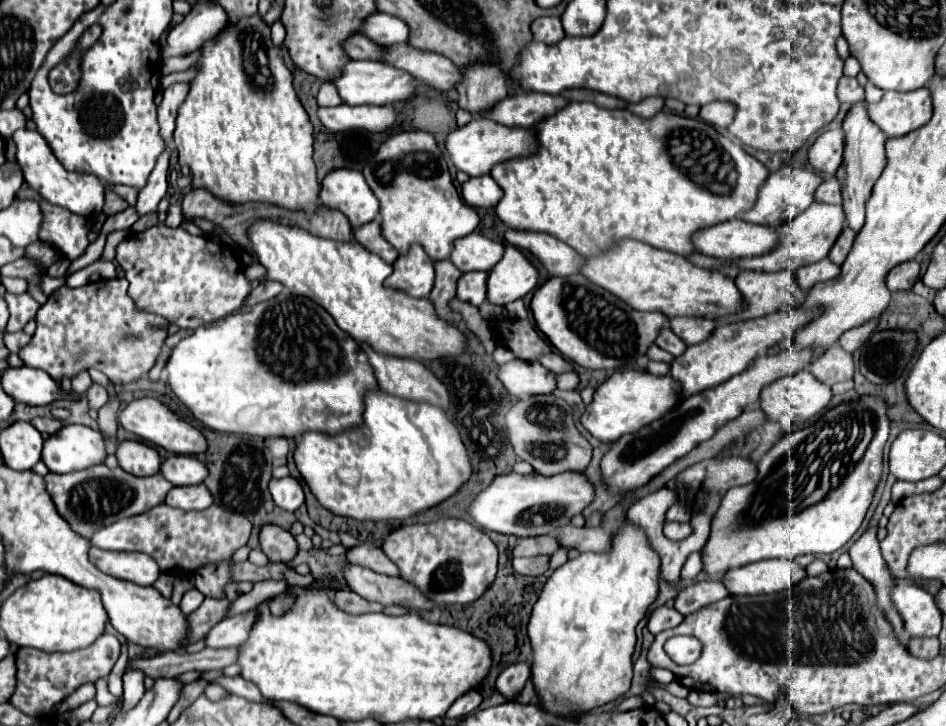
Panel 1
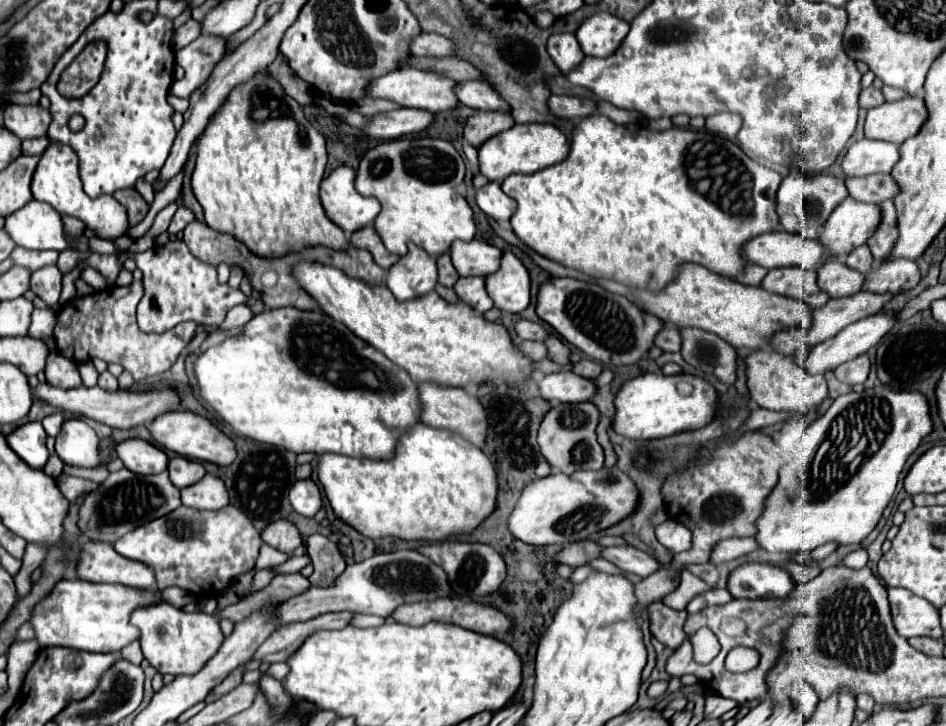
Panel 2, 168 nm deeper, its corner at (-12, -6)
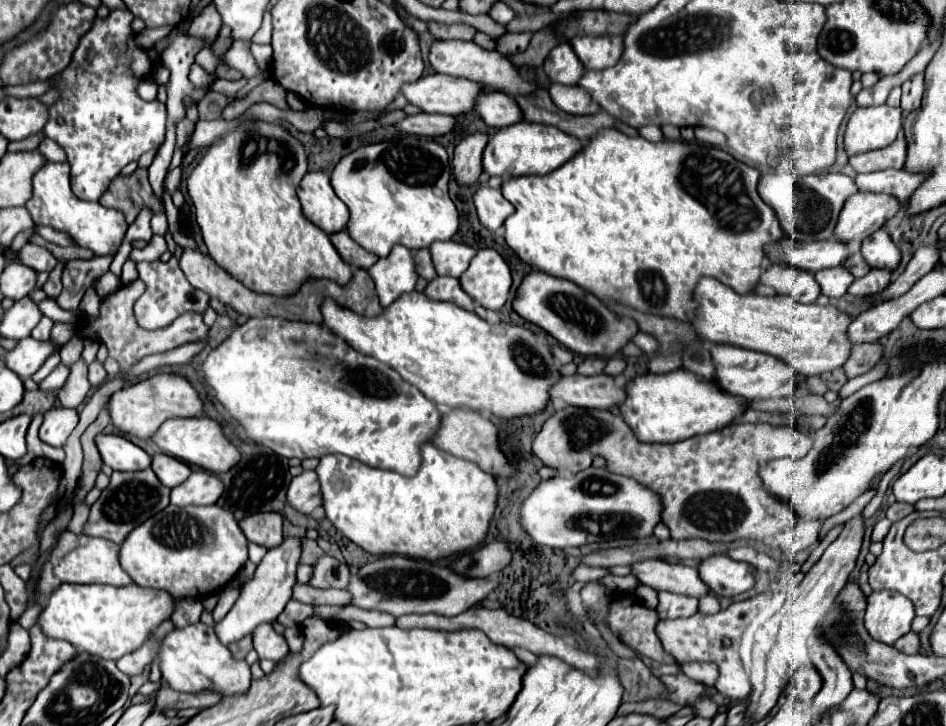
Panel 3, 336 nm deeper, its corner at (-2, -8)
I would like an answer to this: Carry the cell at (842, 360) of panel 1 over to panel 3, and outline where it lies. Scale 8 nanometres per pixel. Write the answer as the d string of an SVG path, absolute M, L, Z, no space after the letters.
M878 341L854 345L852 347L852 355L846 361L846 365L844 365L844 371L846 371L848 379L868 373L882 359L882 353L884 353L884 347Z

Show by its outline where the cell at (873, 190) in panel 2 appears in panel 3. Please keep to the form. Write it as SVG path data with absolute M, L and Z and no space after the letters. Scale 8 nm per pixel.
M884 169L876 173L866 173L858 175L854 181L860 191L870 191L870 193L886 193L892 197L898 197L902 203L910 199L910 195L922 185L926 175L922 173L910 173L906 169Z

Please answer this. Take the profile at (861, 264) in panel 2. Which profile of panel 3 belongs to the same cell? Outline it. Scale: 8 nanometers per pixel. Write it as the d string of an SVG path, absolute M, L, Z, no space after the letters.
M860 253L850 255L850 257L846 259L844 267L846 267L854 277L864 277L864 275L870 271L870 265L866 265L866 261L864 261L864 257L862 257Z

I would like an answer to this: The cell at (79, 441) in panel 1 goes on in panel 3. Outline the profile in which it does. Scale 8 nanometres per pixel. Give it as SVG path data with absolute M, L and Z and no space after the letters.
M54 407L44 413L44 421L40 425L40 439L52 447L62 447L76 425L78 425L76 409Z

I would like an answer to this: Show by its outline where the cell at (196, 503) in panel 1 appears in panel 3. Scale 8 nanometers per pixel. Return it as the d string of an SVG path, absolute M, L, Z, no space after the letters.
M194 471L182 485L174 487L170 493L172 505L212 505L222 495L222 481L206 471Z

